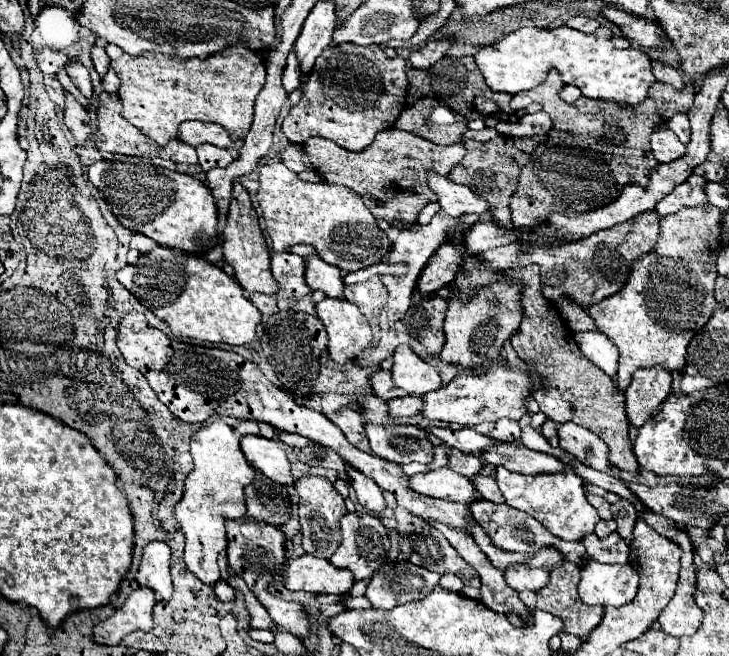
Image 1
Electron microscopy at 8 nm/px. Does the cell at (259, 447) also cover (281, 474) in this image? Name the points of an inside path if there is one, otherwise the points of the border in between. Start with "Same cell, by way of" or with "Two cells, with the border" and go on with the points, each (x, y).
Same cell, by way of (265, 462)

